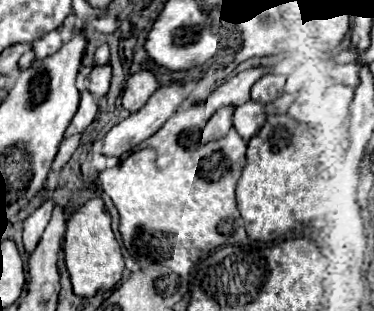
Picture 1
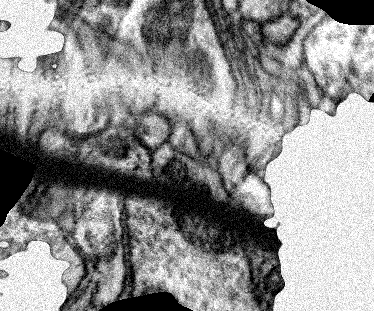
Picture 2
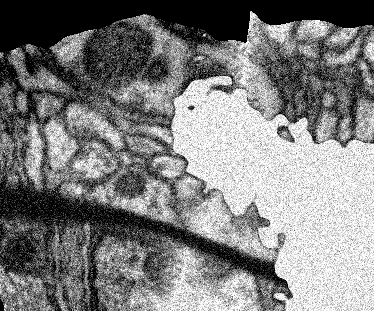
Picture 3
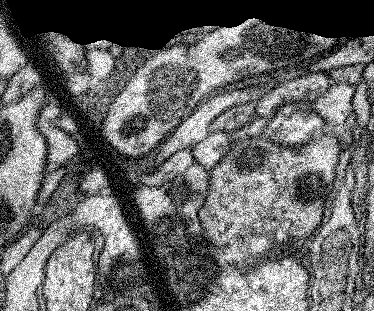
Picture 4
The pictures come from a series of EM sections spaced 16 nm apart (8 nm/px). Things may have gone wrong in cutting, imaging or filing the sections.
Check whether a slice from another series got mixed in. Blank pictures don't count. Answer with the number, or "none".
none

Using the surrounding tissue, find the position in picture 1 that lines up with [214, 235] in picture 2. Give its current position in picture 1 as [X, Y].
[222, 284]

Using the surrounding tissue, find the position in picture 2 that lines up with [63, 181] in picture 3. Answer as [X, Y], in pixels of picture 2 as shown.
[48, 126]

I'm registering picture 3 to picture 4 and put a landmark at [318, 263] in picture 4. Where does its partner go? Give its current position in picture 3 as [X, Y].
[84, 240]

